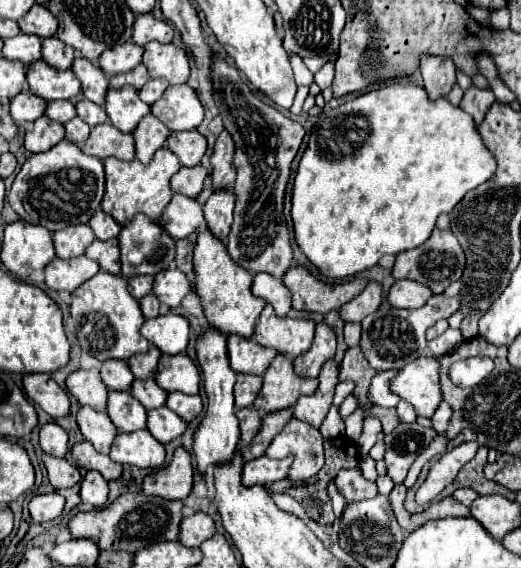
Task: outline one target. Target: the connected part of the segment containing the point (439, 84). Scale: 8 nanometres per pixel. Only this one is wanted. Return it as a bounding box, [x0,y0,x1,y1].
[420,55,456,99]

